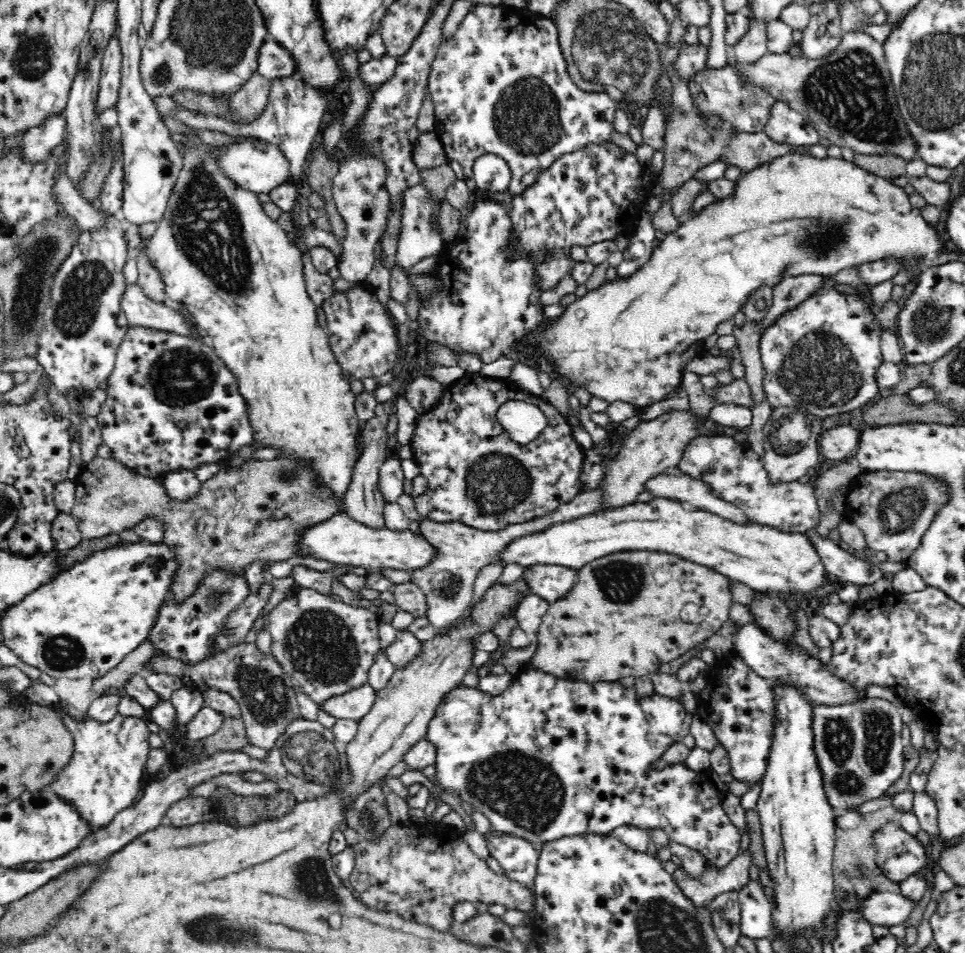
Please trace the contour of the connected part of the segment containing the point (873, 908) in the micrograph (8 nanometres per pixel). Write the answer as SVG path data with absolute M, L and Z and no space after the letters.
M888 891L873 893L863 902L861 913L874 924L888 927L904 924L912 912L918 908L920 900L912 900L902 893L896 894Z

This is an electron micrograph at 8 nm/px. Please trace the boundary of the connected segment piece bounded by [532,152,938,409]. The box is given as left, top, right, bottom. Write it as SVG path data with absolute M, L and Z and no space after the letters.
M792 153L766 161L758 165L750 172L742 172L738 180L734 181L734 192L726 198L714 198L710 204L704 204L698 211L680 221L679 227L668 233L661 245L653 249L652 256L648 262L626 280L604 282L595 291L589 291L582 298L569 304L562 315L552 321L551 327L544 331L535 348L532 347L534 355L551 359L552 366L562 376L569 376L573 388L585 385L591 394L605 398L609 403L614 400L625 400L641 408L646 408L656 402L668 400L674 392L682 388L682 375L687 372L688 363L694 357L701 355L702 344L706 336L712 336L716 328L722 322L742 318L742 310L750 298L754 297L763 286L771 289L784 278L789 276L800 276L803 274L816 274L823 277L833 277L841 270L860 267L870 262L881 260L886 256L924 256L928 253L938 251L938 236L935 229L922 218L920 209L914 208L904 187L896 186L892 179L878 176L854 161L840 158L826 157L816 158L806 153Z

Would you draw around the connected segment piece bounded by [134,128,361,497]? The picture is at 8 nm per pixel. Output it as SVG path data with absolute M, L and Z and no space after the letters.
M196 128L184 132L180 142L174 141L174 147L178 149L178 154L182 157L182 168L178 170L166 210L162 218L156 222L156 231L150 238L142 239L134 253L139 248L144 250L147 264L150 264L151 268L158 271L158 274L162 277L168 298L178 302L180 306L184 306L194 316L195 323L210 338L211 345L218 353L218 356L239 378L240 392L249 400L251 408L249 410L250 420L258 438L254 444L262 445L262 447L280 447L282 448L282 453L285 454L313 457L314 461L318 462L318 469L322 470L322 479L330 484L330 487L334 489L334 493L345 497L351 482L353 466L357 462L357 437L361 422L354 410L355 394L350 391L350 381L348 381L339 362L336 360L335 354L331 349L328 333L324 332L322 326L318 323L318 310L316 309L318 306L310 298L307 291L306 264L303 251L288 239L286 231L281 227L279 221L266 214L265 205L260 202L258 192L246 188L245 185L238 184L237 180L234 180L229 175L229 172L225 171L224 164L221 164L221 156L224 155L222 147L206 144Z

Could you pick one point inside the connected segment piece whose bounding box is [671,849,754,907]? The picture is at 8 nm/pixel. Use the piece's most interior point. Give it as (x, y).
(736, 876)

